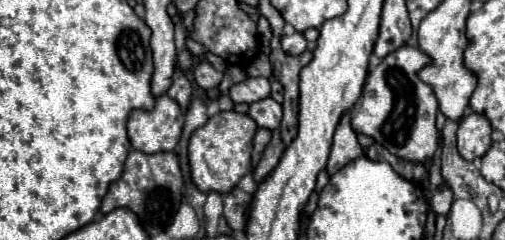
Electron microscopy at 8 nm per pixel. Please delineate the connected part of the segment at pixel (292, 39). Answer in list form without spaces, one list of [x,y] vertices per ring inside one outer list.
[[[289,31],[287,35],[281,37],[281,47],[283,47],[283,51],[289,53],[289,55],[301,55],[303,51],[307,51],[307,41],[305,41],[303,33],[299,33],[299,31],[293,33],[293,31]]]

